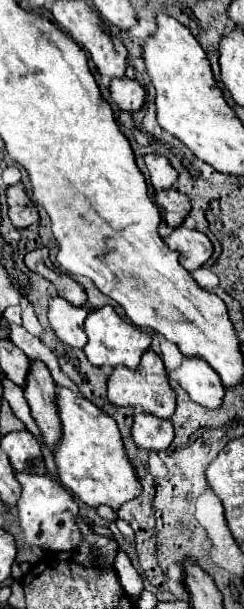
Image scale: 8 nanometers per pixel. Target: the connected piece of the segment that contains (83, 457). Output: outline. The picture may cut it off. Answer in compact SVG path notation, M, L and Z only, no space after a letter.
M58 387L56 391L56 407L62 423L62 437L52 449L58 481L90 507L108 505L116 511L122 503L140 495L140 483L124 453L116 421L66 387Z

